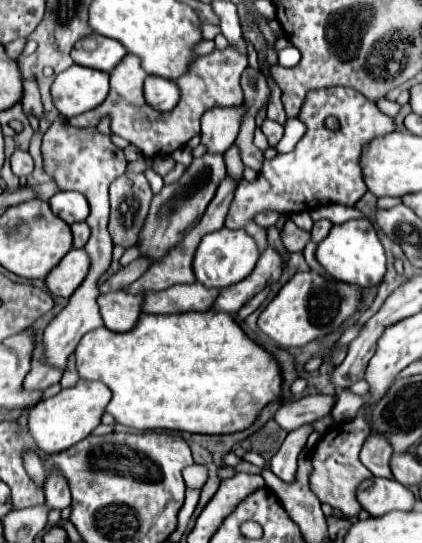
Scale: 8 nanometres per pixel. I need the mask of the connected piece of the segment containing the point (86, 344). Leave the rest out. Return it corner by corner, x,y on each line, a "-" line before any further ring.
208,311
208,313
178,313
178,315
150,315
144,313
140,315
136,327
128,333
114,333
106,327
98,327
90,333
86,333
78,347
76,347
76,367
78,367
78,375
82,379
94,379
94,381
102,381
104,385
110,387
112,391
112,401
108,403
106,411
114,415
116,423
126,425
130,429
138,429
138,431
148,431
148,429
170,429
170,431
188,431
188,433
204,433
204,435
226,435
226,433
236,433
236,431
244,431
248,429
258,415
262,413
262,409
272,403
274,399
280,397
282,393
282,371
278,361
264,351
258,343
254,343
244,331
242,327
234,321
232,315
224,315
220,311

